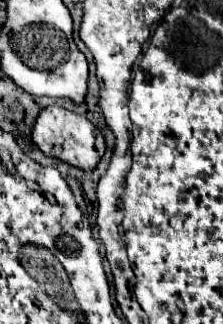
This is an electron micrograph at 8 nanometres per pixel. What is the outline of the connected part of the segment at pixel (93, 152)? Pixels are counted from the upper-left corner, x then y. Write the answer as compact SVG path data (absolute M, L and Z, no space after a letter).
M53 105L53 107L47 107L41 111L41 115L37 117L37 123L33 127L33 143L47 157L61 159L83 171L93 171L105 153L105 139L103 139L101 131L93 123L89 123L83 115L77 115L59 105Z

